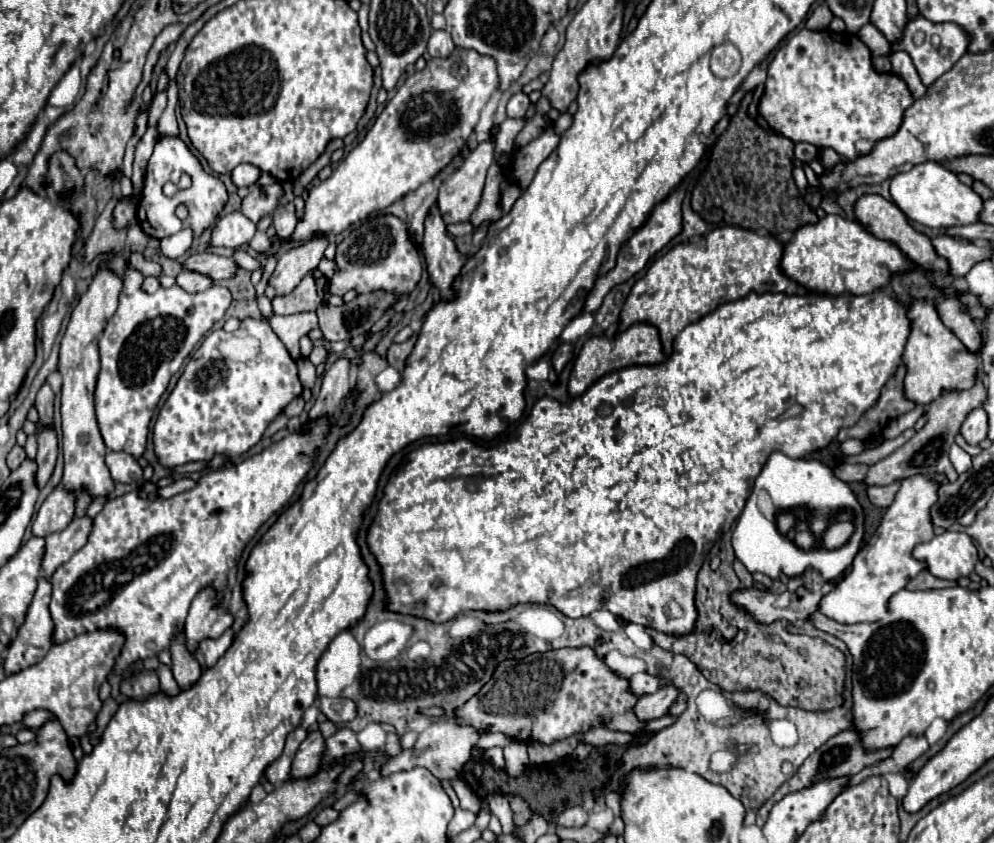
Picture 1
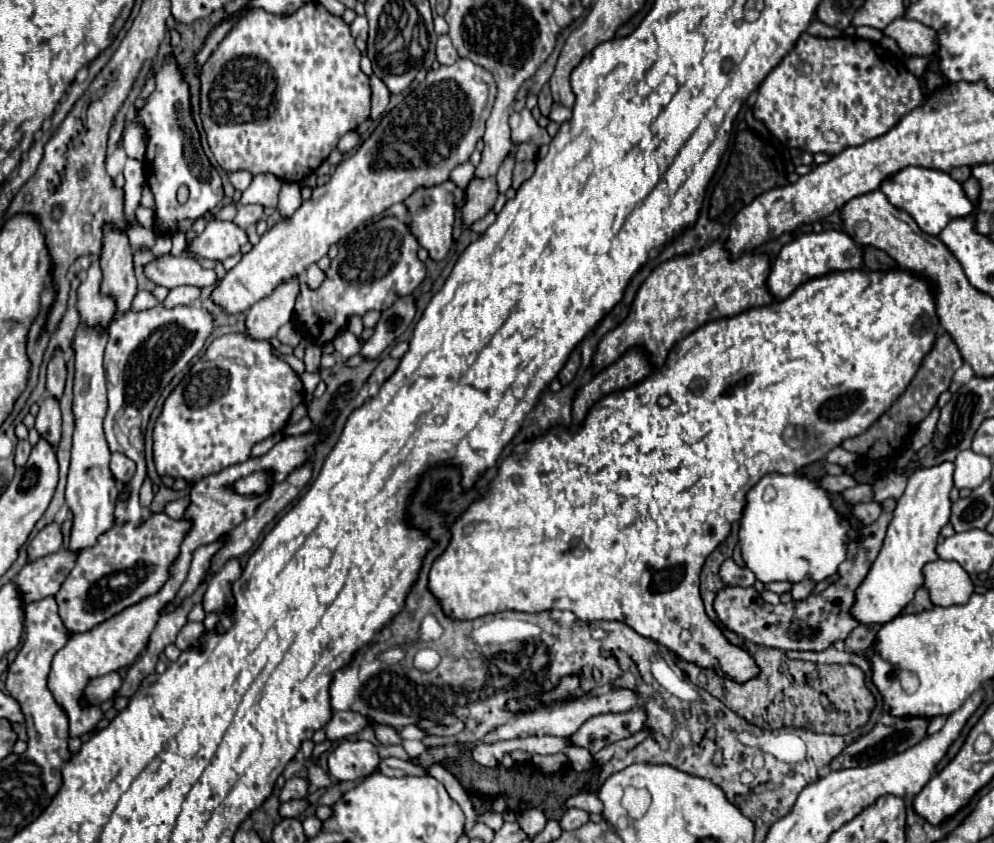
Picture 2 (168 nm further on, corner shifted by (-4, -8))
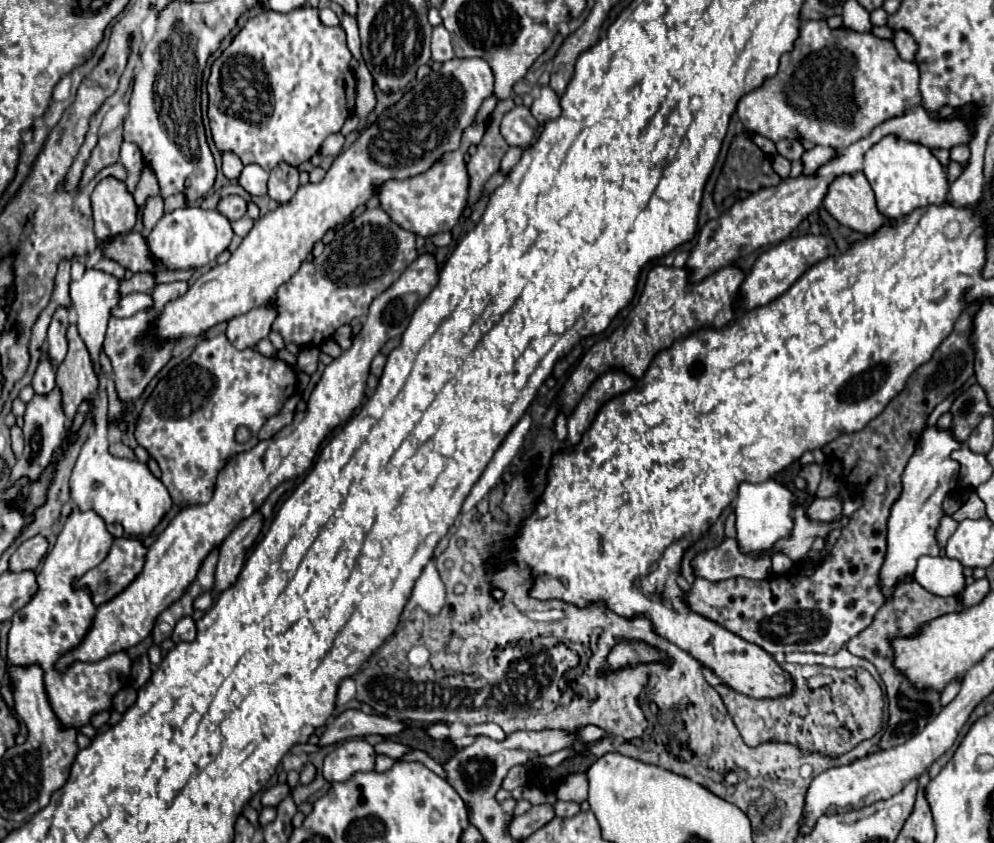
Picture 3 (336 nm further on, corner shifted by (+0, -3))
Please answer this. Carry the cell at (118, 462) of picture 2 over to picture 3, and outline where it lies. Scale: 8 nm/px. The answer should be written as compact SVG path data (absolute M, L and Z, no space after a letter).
M113 443L113 445L109 445L109 453L111 453L113 457L135 459L135 453L133 453L133 449L129 449L129 447L127 447L127 445L123 445L123 443Z

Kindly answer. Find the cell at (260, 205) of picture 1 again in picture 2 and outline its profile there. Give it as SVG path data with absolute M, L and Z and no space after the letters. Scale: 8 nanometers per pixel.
M239 206L237 216L233 218L233 222L241 228L247 228L251 224L257 224L257 220L263 218L263 206Z

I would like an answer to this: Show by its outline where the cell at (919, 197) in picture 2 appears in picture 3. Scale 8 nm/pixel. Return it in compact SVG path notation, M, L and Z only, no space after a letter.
M883 137L865 155L863 173L875 191L879 211L891 219L905 217L919 207L951 203L947 171L937 157L919 143L901 143L895 137Z

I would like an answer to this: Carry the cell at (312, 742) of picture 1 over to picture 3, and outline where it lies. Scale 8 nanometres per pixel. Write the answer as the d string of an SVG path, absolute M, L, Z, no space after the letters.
M277 783L277 785L273 785L271 789L267 789L265 793L263 793L263 797L261 797L261 803L267 807L267 805L279 805L287 795L289 795L289 785L287 783Z

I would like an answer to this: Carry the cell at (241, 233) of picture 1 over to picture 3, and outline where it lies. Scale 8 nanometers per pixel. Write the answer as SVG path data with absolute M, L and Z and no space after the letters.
M185 207L169 215L163 215L157 227L149 233L147 243L149 249L153 249L153 257L157 257L157 261L161 261L161 265L165 265L169 271L175 271L175 269L207 265L207 261L217 259L229 247L231 239L233 239L231 223L219 211Z

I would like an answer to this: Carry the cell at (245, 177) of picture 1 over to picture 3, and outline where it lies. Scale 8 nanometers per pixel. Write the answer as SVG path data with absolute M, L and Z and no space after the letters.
M223 153L223 173L227 179L239 179L243 171L243 163L233 153Z

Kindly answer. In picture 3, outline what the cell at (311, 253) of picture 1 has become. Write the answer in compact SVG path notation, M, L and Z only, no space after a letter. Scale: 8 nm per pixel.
M263 303L245 315L233 317L227 327L227 337L237 349L255 347L271 331L273 321L277 319L277 309L271 303Z

